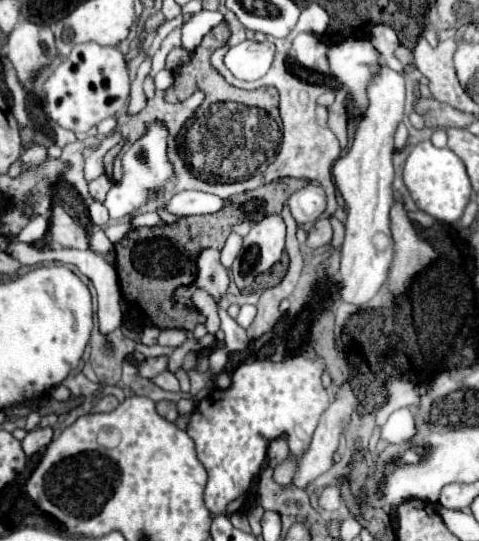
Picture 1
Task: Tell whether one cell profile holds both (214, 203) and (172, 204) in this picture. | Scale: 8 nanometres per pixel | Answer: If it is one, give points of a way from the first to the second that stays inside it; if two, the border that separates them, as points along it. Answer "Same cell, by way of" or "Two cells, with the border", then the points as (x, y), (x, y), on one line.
Same cell, by way of (193, 207)

